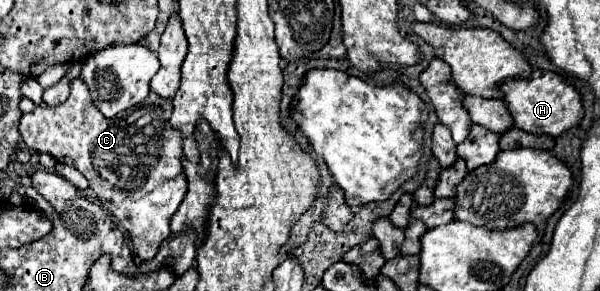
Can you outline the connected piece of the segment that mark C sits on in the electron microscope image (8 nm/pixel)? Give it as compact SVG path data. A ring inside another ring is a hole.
M75 78L65 104L53 108L53 112L43 110L41 126L31 126L31 114L23 114L19 132L29 148L75 166L89 180L93 192L111 212L115 222L129 234L135 254L141 260L151 260L157 254L159 244L171 234L171 216L187 192L187 180L181 168L181 134L169 124L171 112L171 98L151 92L145 102L129 112L105 118L91 102L83 80Z

